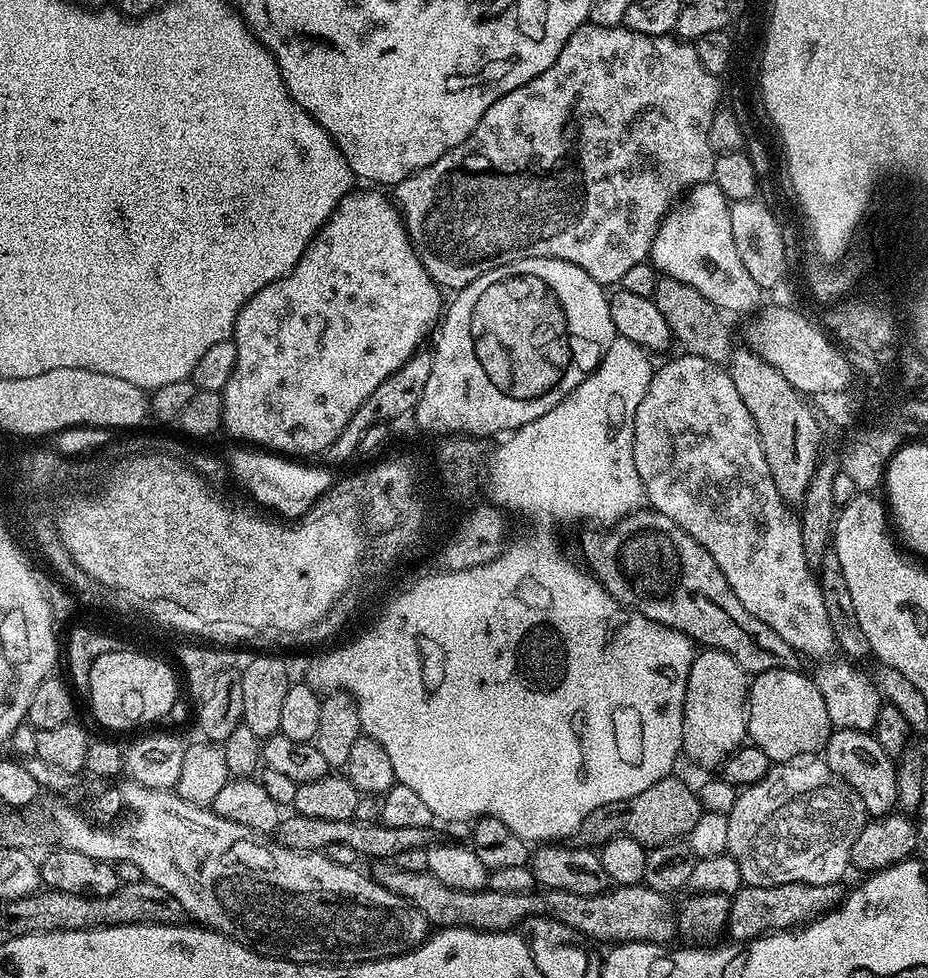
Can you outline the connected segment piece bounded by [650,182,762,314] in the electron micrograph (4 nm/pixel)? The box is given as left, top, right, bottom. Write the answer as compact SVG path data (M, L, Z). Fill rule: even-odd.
M714 182L699 184L664 217L652 243L650 263L657 273L694 286L694 290L698 290L702 298L709 300L714 307L725 314L752 311L755 313L762 304L760 301L762 289L758 286L758 282L754 282L754 278L750 278L746 265L743 264L742 257L738 254L738 246L734 242L734 230L730 230L731 209L732 206L726 194L722 194L722 190L718 190Z

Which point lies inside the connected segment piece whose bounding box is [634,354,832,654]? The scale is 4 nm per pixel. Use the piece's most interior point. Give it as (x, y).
(700, 460)

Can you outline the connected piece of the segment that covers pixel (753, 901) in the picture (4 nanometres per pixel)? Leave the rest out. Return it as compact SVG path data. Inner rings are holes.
M745 884L730 902L730 918L726 929L733 941L754 940L770 932L796 930L819 920L843 901L846 888L838 884L783 884L782 886L750 886Z

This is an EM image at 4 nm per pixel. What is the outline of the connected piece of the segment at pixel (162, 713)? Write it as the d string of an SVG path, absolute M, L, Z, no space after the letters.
M125 650L104 653L90 666L89 688L86 693L87 707L101 729L113 728L116 732L124 732L127 728L140 728L143 724L154 723L155 720L163 721L167 717L170 706L174 706L178 698L176 676L172 673L171 666L166 661L159 660L159 655L149 654L144 650L136 651L140 652Z

